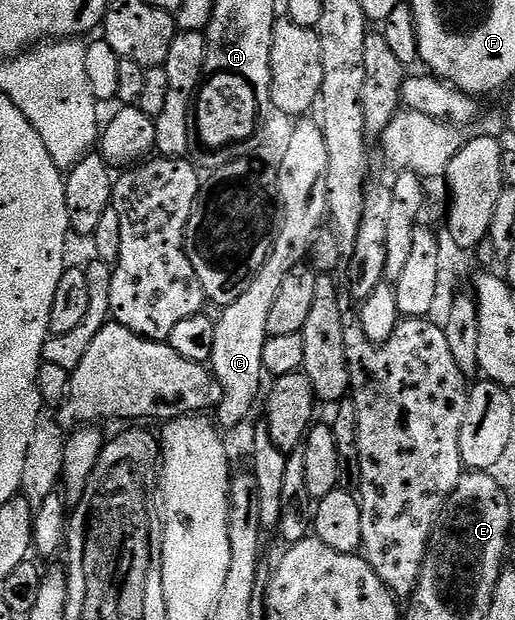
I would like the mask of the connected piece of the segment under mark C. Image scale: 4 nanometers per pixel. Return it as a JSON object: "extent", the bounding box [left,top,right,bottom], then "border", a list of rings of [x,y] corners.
{"extent":[210,120,330,428],"border":[[[300,120],[296,127],[292,130],[292,135],[288,138],[288,143],[284,146],[284,155],[280,158],[280,171],[277,172],[276,178],[274,174],[274,194],[278,199],[278,210],[279,210],[279,218],[278,218],[278,229],[275,231],[274,237],[272,239],[272,251],[268,253],[268,259],[266,260],[266,264],[263,268],[258,272],[258,276],[254,276],[254,280],[250,284],[250,288],[246,288],[246,292],[242,292],[242,296],[238,296],[238,300],[234,300],[234,304],[230,304],[229,306],[223,307],[219,311],[220,318],[217,317],[215,319],[216,331],[214,332],[214,352],[212,353],[212,360],[210,363],[210,369],[212,371],[213,376],[216,377],[216,385],[219,386],[221,396],[220,396],[220,404],[215,407],[214,410],[214,418],[217,423],[221,427],[229,428],[240,421],[244,421],[249,419],[250,410],[252,405],[255,402],[258,402],[260,398],[260,383],[265,381],[266,375],[264,373],[264,369],[262,368],[262,348],[266,344],[266,340],[268,339],[268,333],[266,332],[266,319],[270,317],[270,307],[274,305],[274,299],[278,297],[278,292],[282,289],[282,283],[286,281],[286,272],[290,272],[290,268],[298,268],[302,265],[302,263],[309,257],[310,251],[314,246],[314,239],[317,237],[316,229],[319,228],[320,225],[325,225],[326,219],[328,218],[328,193],[326,192],[326,172],[328,171],[328,165],[330,164],[330,152],[328,151],[328,145],[326,144],[326,140],[324,139],[324,133],[322,132],[322,128],[320,127],[319,121],[312,120],[312,122],[304,122],[308,120]]]}

